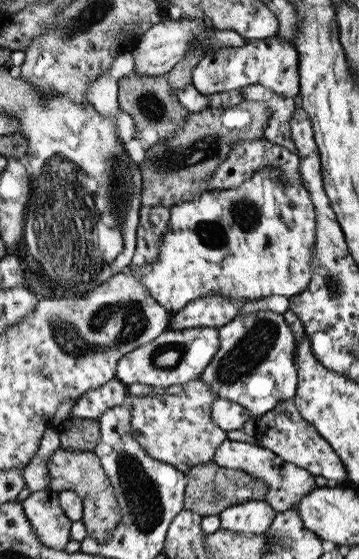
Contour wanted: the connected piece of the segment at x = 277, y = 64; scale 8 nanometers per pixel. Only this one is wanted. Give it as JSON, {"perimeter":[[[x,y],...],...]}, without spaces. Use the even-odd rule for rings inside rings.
{"perimeter":[[[268,36],[246,42],[246,46],[212,46],[206,50],[204,58],[192,70],[192,84],[206,96],[228,90],[242,90],[252,84],[260,84],[282,98],[298,98],[300,96],[300,56],[294,44],[282,36]]]}

